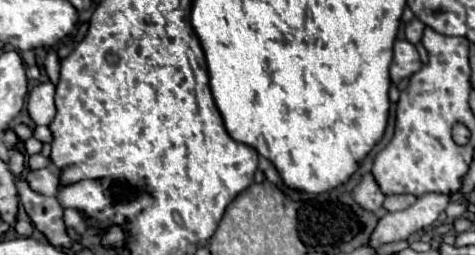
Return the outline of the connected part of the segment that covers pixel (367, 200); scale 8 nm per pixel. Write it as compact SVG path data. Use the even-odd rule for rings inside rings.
M370 173L362 175L360 183L352 189L352 195L354 195L358 205L362 205L364 209L370 209L370 211L380 209L382 201L384 201L384 193L380 191L376 179Z

